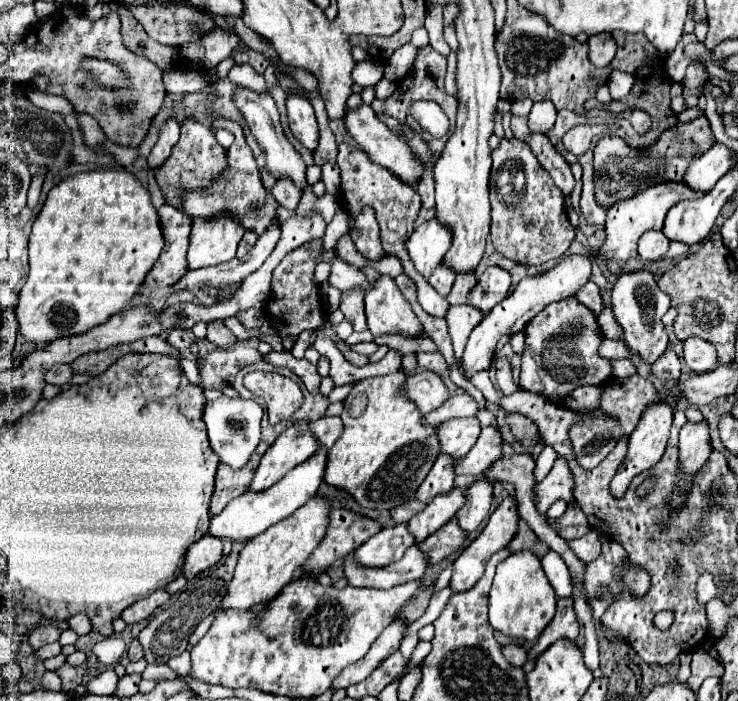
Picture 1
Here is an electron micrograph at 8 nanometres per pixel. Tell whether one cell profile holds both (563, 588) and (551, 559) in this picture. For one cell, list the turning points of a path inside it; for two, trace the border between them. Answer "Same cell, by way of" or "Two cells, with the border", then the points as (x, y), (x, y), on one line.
Same cell, by way of (562, 574)

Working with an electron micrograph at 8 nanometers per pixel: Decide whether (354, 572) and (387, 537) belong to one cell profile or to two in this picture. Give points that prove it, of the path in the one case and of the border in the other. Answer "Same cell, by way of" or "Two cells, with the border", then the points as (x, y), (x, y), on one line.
Two cells, with the border (351, 555), (353, 555), (353, 559), (358, 564), (366, 568), (383, 568), (388, 566), (388, 564), (400, 561), (406, 550), (415, 543)

